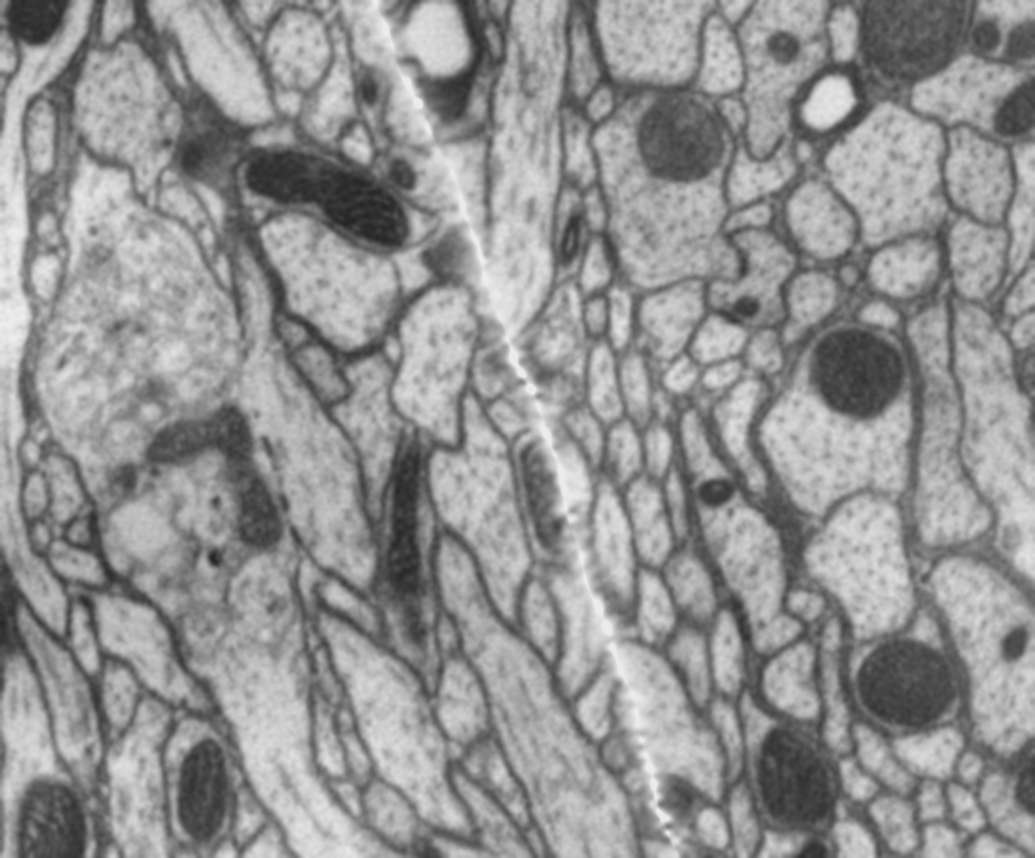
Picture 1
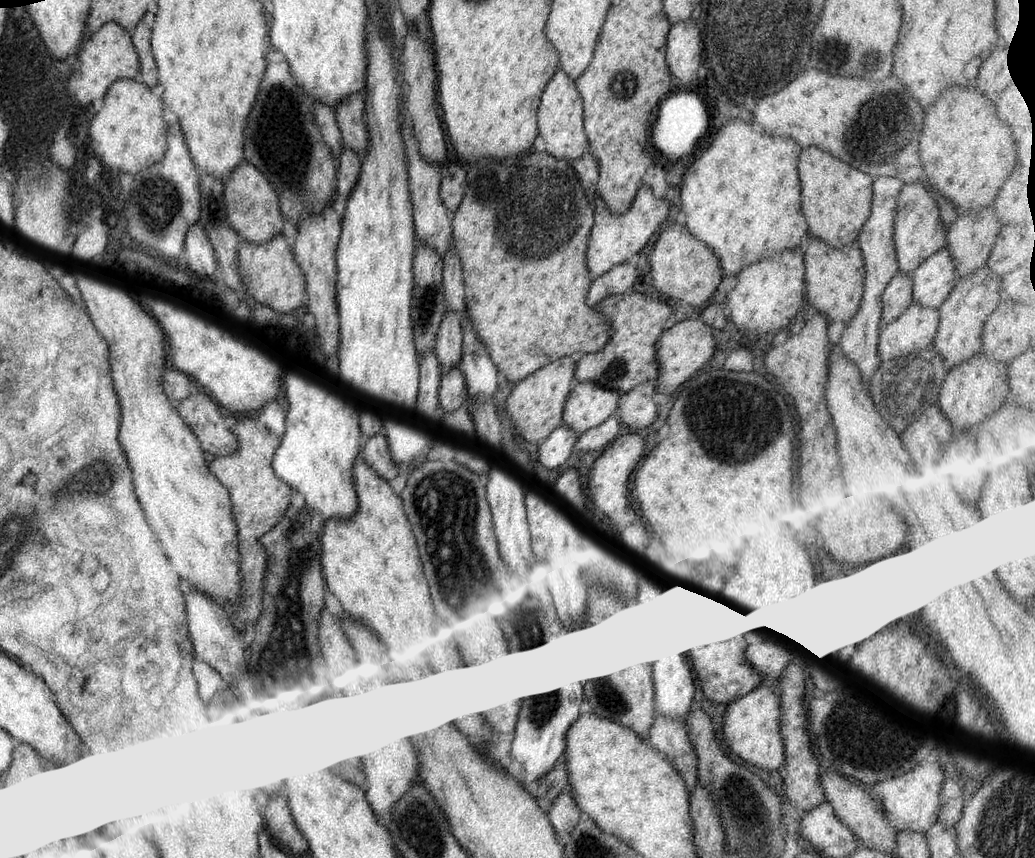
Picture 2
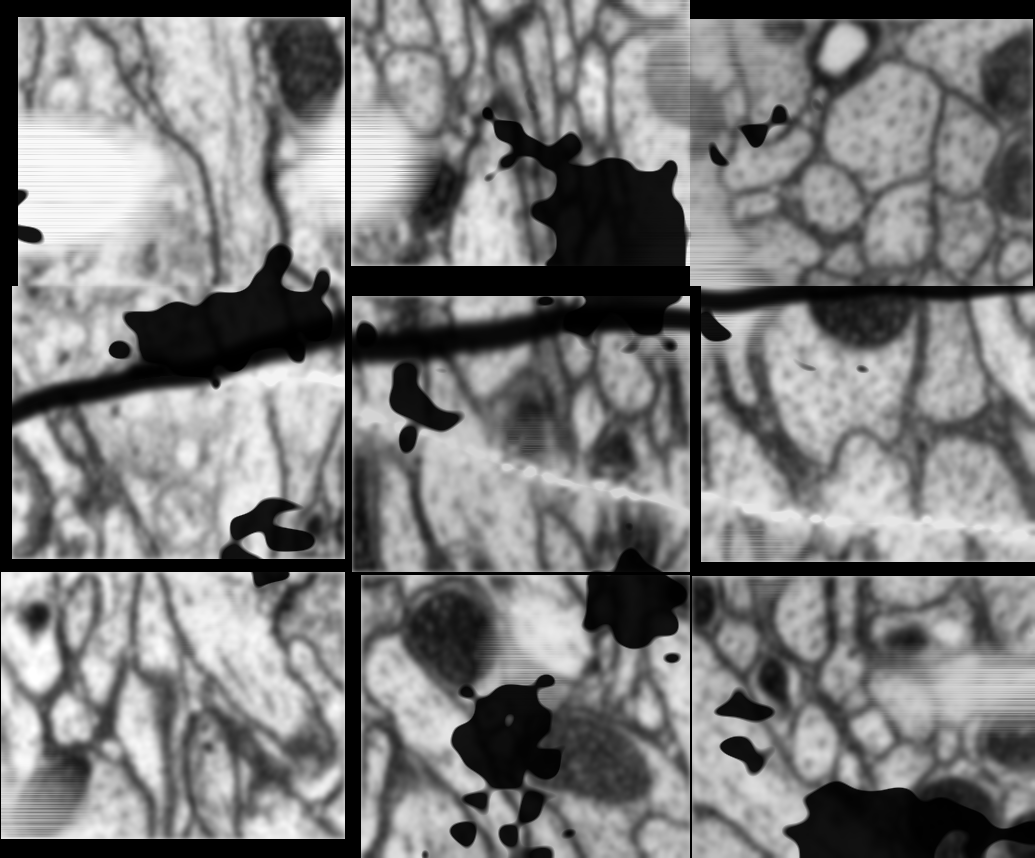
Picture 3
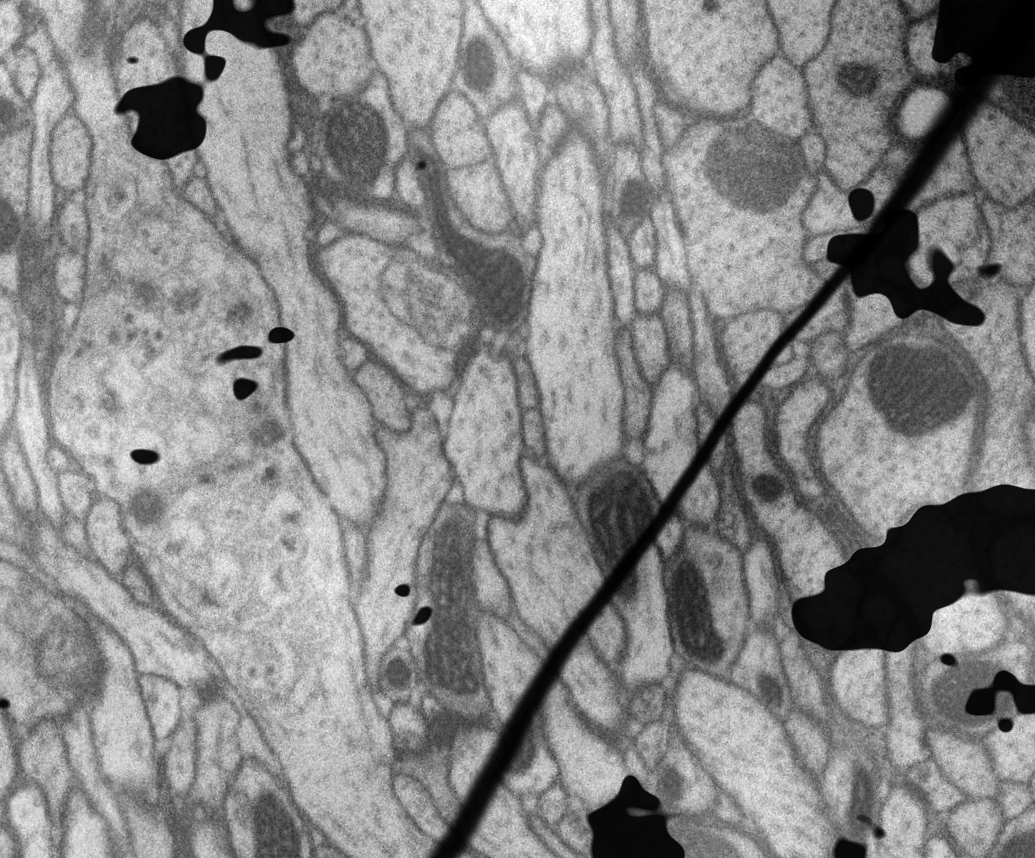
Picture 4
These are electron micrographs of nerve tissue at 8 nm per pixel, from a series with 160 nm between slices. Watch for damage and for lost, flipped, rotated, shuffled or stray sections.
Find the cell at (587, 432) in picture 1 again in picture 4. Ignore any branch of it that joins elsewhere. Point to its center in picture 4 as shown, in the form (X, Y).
(638, 401)

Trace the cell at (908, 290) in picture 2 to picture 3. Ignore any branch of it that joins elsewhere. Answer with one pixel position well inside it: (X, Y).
(1017, 255)

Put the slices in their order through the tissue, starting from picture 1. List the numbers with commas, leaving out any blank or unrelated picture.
1, 2, 4, 3

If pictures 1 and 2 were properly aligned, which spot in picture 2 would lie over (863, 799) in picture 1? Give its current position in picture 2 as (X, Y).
(830, 854)

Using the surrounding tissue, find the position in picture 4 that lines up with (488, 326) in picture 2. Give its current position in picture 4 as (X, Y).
(689, 262)

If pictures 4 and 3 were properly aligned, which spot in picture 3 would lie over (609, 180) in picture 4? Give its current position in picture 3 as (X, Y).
(542, 79)

